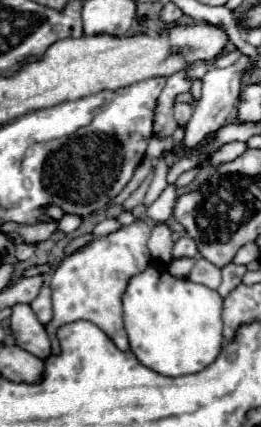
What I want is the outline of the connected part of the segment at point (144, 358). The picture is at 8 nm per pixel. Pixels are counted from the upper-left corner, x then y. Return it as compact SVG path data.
M153 263L135 275L123 295L123 321L135 357L149 369L179 377L203 371L223 347L223 297L189 279L169 277Z

